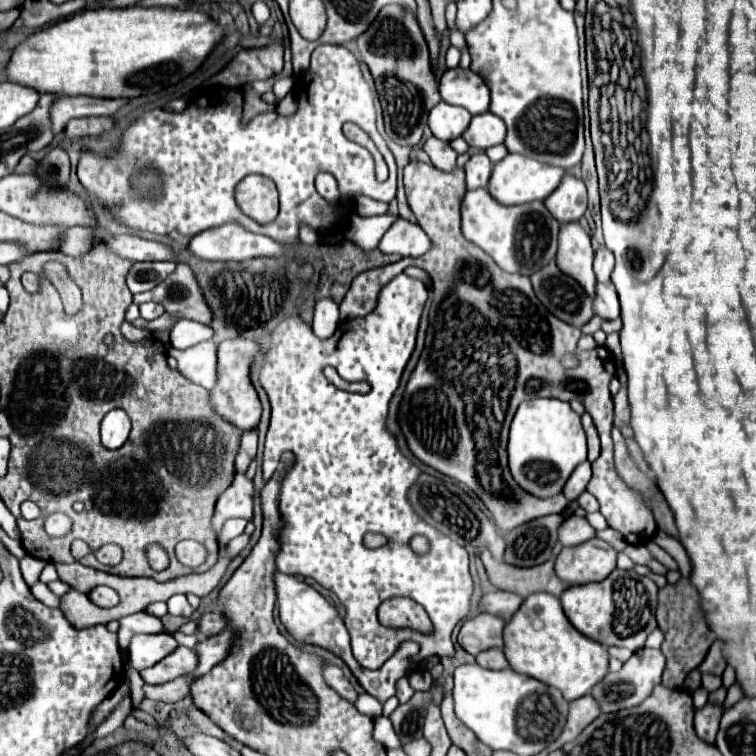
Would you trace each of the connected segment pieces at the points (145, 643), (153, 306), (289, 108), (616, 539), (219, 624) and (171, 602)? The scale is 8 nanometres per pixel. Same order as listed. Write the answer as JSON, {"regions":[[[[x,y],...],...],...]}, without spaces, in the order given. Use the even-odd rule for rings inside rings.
{"regions":[[[[169,633],[157,635],[135,635],[129,643],[129,665],[137,671],[145,667],[153,667],[165,655],[169,655],[177,647],[177,641]]],[[[143,303],[143,305],[139,305],[139,309],[141,309],[141,317],[147,321],[163,315],[163,307],[159,303]]],[[[289,93],[287,97],[283,97],[279,101],[279,105],[277,105],[277,113],[279,115],[291,115],[291,113],[295,113],[295,109],[297,109],[297,99],[295,99],[293,93]]],[[[603,529],[603,531],[597,531],[595,537],[607,541],[615,551],[623,551],[623,549],[627,547],[627,541],[623,539],[623,535],[619,535],[619,531],[615,531],[615,529]]],[[[207,613],[199,619],[199,629],[197,633],[201,633],[203,637],[211,637],[211,635],[217,635],[219,631],[223,631],[227,627],[227,621],[221,613]]],[[[183,594],[173,595],[167,602],[168,613],[175,616],[191,617],[193,609]]]]}

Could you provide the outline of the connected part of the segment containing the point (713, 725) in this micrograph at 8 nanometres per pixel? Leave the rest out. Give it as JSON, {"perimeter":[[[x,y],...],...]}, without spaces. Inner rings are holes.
{"perimeter":[[[705,705],[695,713],[695,733],[705,743],[715,745],[715,735],[719,731],[719,719],[721,719],[721,707]]]}

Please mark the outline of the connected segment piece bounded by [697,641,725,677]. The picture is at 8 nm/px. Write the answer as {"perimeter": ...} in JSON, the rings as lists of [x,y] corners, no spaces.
{"perimeter":[[[715,641],[705,657],[705,661],[697,667],[699,673],[713,673],[713,675],[723,675],[723,669],[725,669],[725,659],[721,655],[721,641]]]}

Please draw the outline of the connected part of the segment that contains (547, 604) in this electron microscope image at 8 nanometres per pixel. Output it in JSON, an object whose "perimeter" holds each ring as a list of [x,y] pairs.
{"perimeter":[[[547,593],[529,595],[523,601],[523,607],[511,617],[505,625],[505,647],[509,665],[517,673],[525,673],[533,679],[539,679],[563,693],[567,701],[579,699],[607,675],[609,671],[609,653],[607,647],[581,635],[565,617],[561,601]]]}

